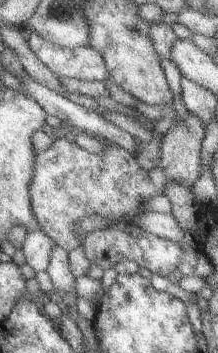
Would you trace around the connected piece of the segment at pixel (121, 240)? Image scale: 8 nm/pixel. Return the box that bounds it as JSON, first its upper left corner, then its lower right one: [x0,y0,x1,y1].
[81,228,182,278]

